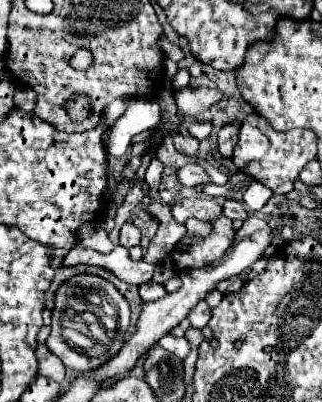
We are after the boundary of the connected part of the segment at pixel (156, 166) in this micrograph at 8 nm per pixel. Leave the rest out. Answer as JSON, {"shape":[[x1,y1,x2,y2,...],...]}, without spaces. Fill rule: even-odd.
{"shape":[[151,159,144,178,149,185,150,197,151,195,159,195,159,184,162,180,163,170,163,163,159,159]]}

